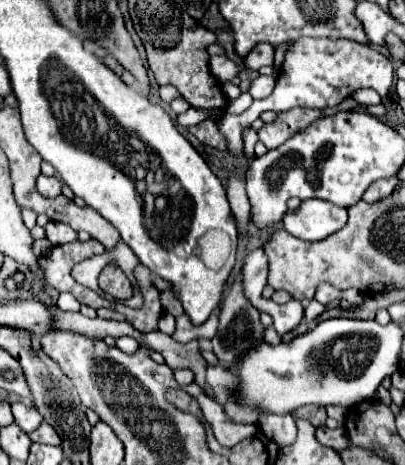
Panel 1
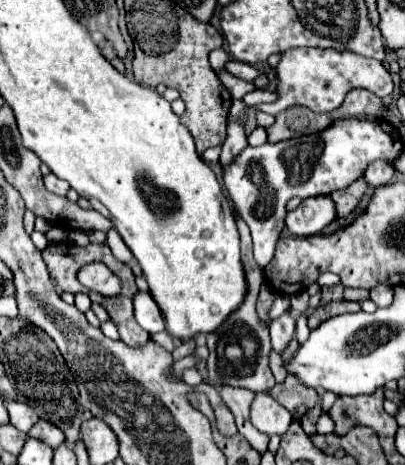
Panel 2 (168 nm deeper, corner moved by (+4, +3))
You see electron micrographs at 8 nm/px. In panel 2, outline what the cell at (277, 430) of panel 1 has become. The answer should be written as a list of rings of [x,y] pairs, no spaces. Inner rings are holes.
[[[258,393],[250,407],[252,425],[266,435],[284,435],[292,423],[292,415],[268,393]]]

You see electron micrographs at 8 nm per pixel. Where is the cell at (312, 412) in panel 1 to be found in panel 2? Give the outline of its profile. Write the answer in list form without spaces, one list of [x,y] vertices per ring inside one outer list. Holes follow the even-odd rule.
[[[288,375],[288,379],[280,385],[276,385],[272,391],[268,391],[270,395],[274,395],[284,407],[290,409],[292,415],[302,417],[304,411],[308,411],[310,407],[314,407],[320,397],[314,389],[306,387],[304,383],[300,383],[300,379],[296,375]]]

